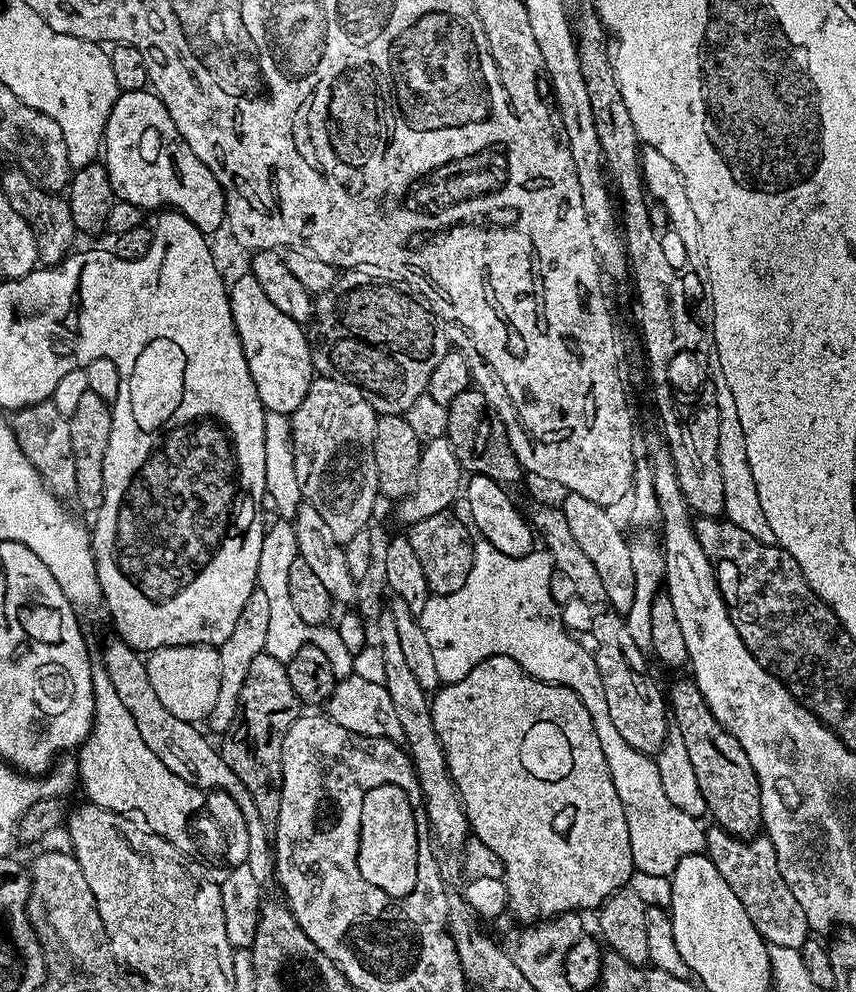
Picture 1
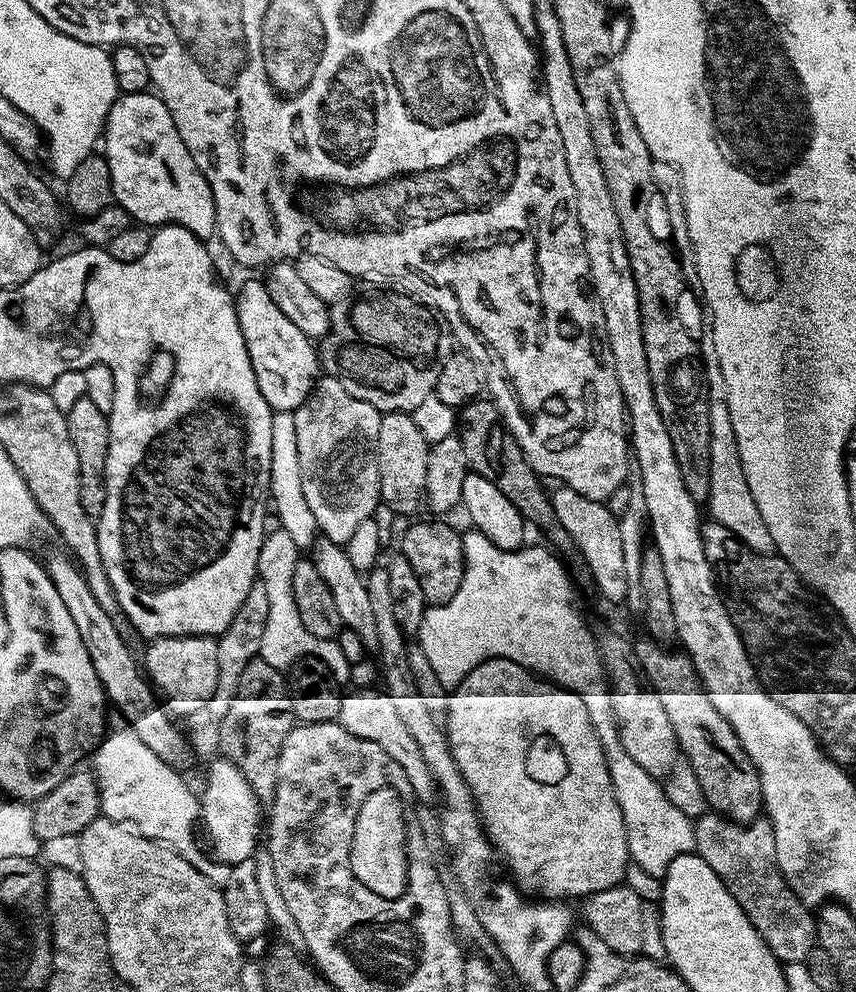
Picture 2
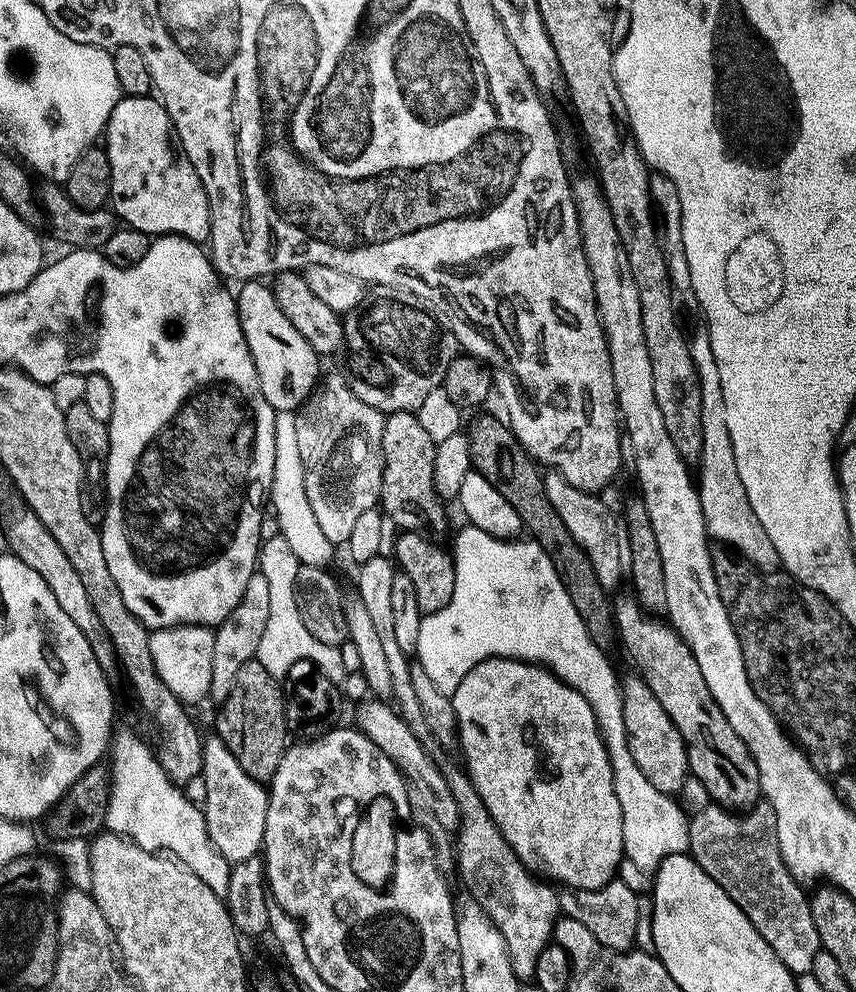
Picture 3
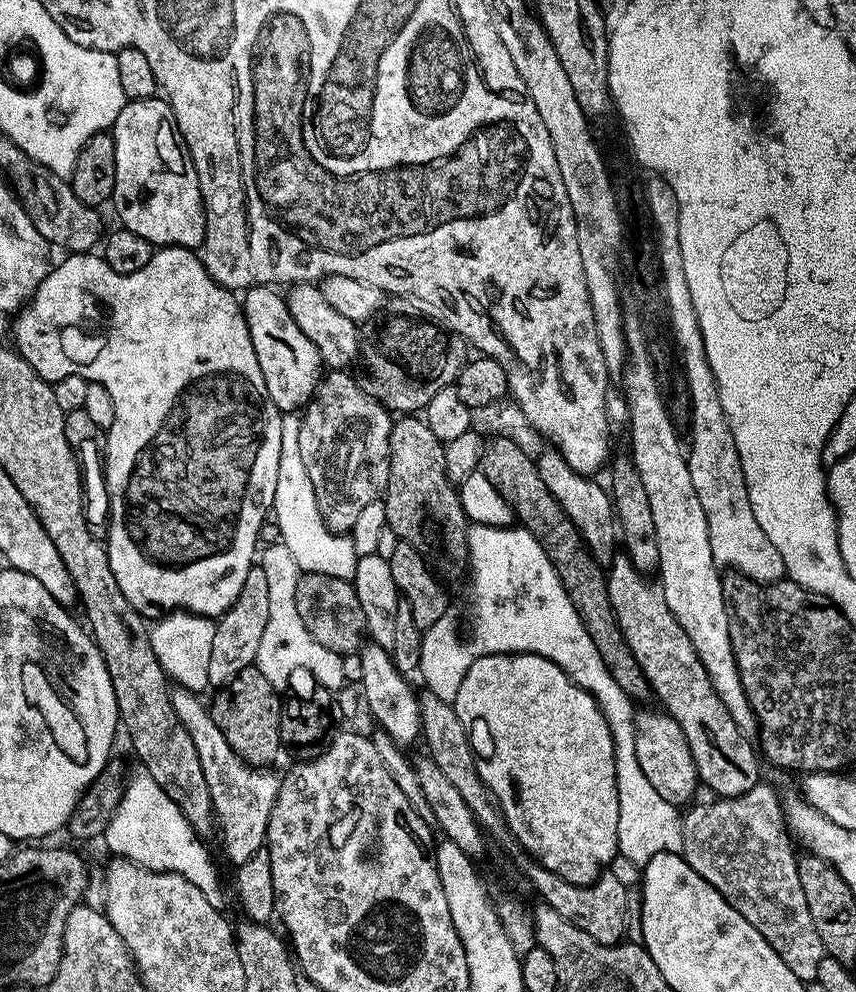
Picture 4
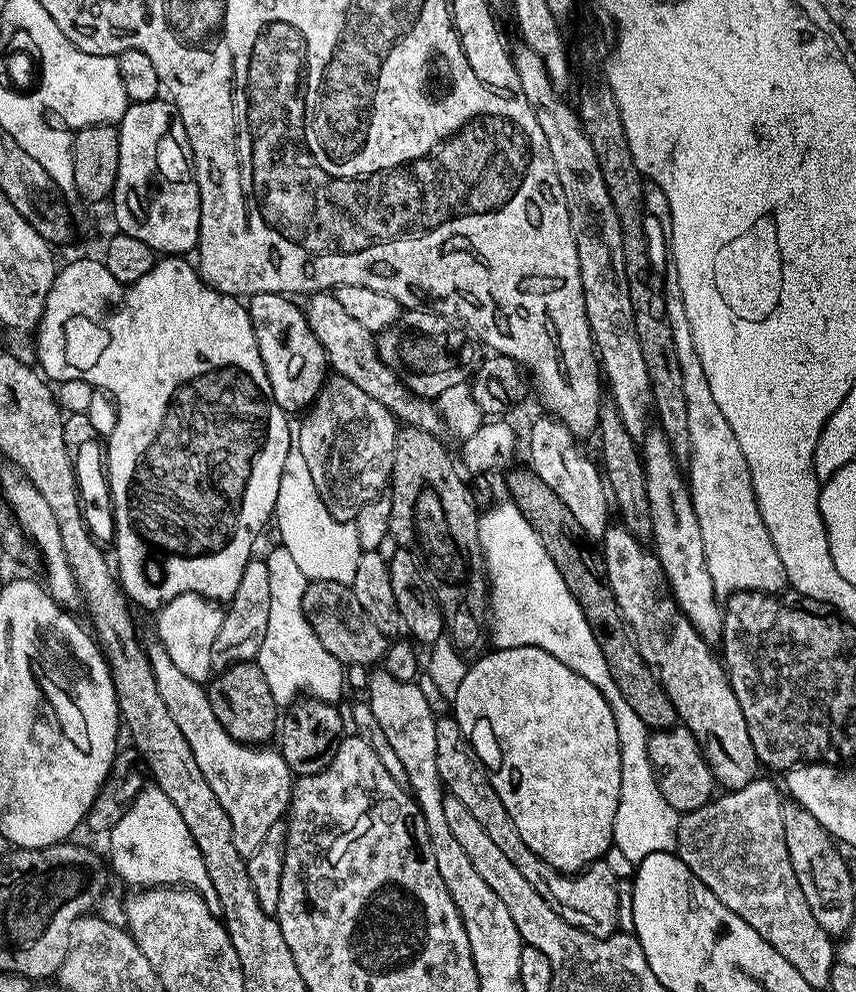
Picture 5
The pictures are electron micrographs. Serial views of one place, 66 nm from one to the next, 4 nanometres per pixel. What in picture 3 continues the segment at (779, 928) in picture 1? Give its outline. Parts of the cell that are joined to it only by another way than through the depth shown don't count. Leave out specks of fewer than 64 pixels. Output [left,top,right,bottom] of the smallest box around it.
[689,802,821,974]

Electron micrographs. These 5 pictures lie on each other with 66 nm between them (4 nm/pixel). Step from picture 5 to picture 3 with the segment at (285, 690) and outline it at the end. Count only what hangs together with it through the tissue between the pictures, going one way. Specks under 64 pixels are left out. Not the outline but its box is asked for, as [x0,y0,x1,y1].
[257,537,340,682]

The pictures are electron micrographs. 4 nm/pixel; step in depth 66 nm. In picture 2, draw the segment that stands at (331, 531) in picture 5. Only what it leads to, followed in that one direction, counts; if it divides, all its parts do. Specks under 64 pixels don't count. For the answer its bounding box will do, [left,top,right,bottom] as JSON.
[268,412,317,549]

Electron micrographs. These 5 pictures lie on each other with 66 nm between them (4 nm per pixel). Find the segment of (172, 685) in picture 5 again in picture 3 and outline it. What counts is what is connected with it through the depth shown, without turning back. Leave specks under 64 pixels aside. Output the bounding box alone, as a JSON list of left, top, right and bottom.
[204,734,268,865]

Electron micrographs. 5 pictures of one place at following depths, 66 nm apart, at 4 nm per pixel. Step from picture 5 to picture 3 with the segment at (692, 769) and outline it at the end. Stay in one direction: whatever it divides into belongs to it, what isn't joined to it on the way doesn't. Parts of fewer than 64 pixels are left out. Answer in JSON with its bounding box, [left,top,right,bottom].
[618,675,689,797]

